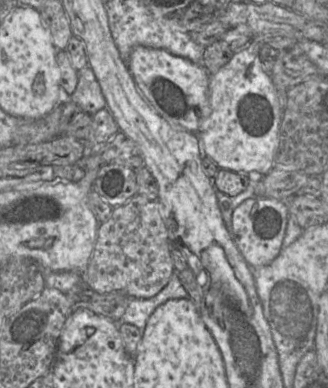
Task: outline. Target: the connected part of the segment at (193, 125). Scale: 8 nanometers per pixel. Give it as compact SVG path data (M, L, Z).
M137 46L130 53L127 67L138 89L161 117L172 125L178 125L189 132L194 132L198 137L200 127L211 113L208 96L210 73L204 65L195 64L186 58L175 56L163 49Z

